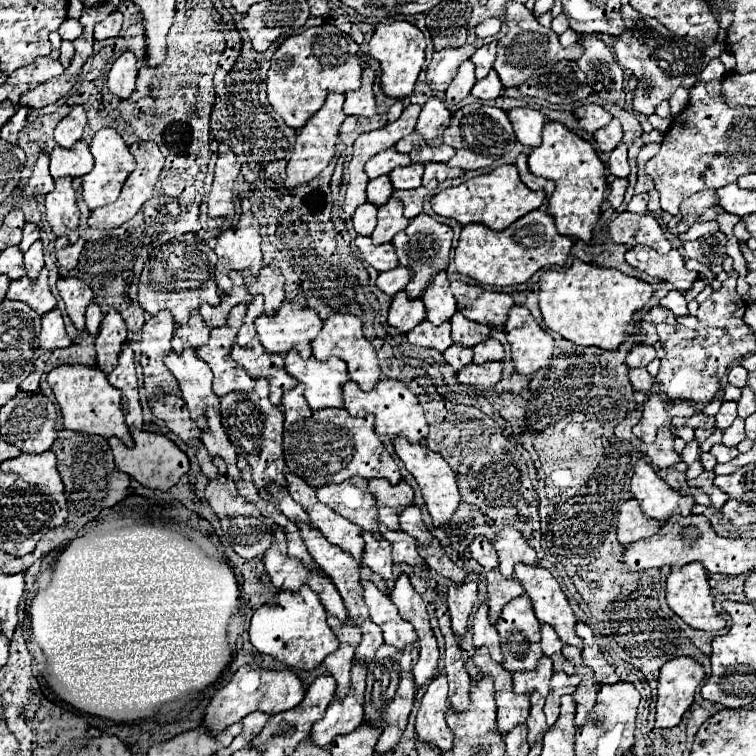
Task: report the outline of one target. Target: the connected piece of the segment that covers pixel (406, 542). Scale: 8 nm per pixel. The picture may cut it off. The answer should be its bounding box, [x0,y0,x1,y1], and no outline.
[379,523,427,569]

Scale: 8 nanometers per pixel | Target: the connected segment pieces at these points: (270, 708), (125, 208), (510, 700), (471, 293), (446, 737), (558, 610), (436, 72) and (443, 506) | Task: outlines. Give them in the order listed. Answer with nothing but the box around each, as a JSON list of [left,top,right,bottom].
[[203,667,303,735],[89,141,165,229],[473,649,529,737],[451,281,515,327],[415,673,453,753],[515,563,583,649],[427,32,494,91],[393,437,461,527]]

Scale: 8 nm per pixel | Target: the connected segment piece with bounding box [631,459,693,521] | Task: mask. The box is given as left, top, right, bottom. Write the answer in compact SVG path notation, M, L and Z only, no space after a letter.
M639 459L635 463L635 473L631 477L631 493L639 501L643 515L667 521L671 515L689 515L693 507L691 495L679 495L673 491L655 471L645 463L645 459Z

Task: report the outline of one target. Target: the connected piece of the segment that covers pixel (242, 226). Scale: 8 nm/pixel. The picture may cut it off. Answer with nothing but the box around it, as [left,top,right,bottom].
[215,211,261,285]

